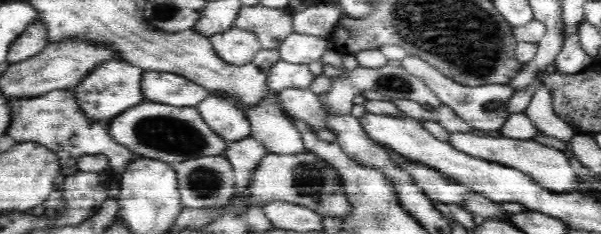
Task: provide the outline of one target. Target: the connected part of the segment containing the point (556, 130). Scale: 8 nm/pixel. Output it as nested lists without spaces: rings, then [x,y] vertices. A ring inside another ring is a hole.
[[[540,85],[536,94],[532,96],[525,114],[534,122],[534,125],[546,136],[556,138],[569,144],[576,135],[570,125],[566,125],[553,110],[552,89]]]

